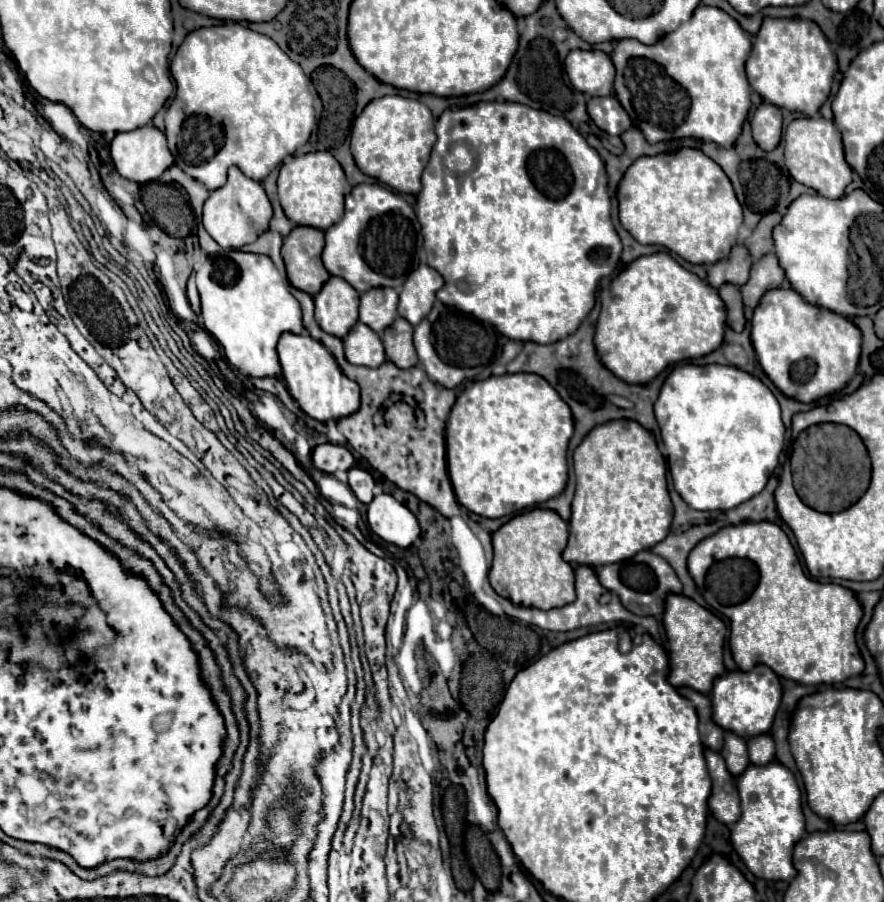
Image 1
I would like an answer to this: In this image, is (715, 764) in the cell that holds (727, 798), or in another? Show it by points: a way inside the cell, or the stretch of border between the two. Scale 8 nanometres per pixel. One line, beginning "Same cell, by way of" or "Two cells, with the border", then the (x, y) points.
Same cell, by way of (718, 781)

